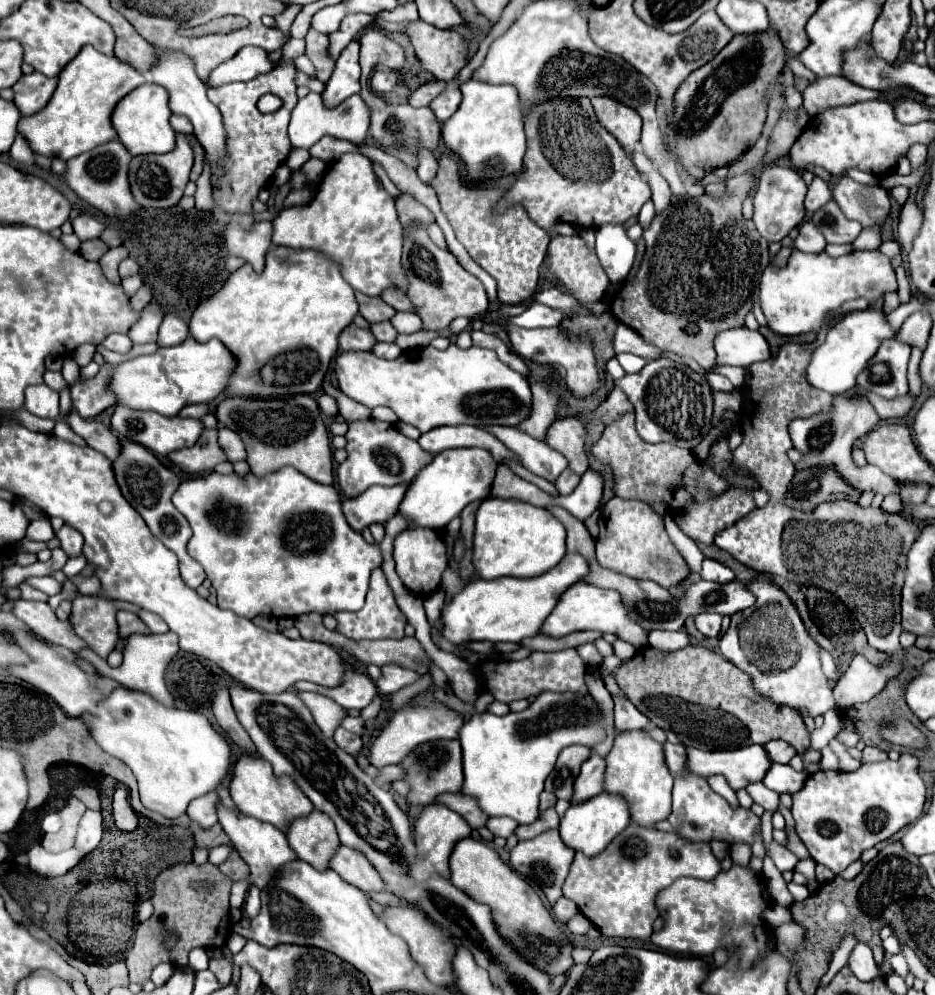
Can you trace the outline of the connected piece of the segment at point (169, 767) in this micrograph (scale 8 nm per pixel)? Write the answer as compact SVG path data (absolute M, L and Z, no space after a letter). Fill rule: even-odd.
M115 688L107 698L103 698L97 704L101 716L93 714L81 714L79 718L89 726L89 732L93 740L111 756L125 762L137 782L139 782L139 794L145 808L163 814L165 818L177 818L185 814L189 802L193 798L199 798L207 792L213 792L229 774L231 770L231 746L223 734L219 734L205 714L193 712L193 710L181 710L181 708L169 708L153 696L145 692L133 692L127 688Z

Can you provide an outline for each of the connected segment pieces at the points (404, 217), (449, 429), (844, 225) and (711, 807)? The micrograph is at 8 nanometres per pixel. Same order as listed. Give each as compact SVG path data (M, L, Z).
M401 194L397 198L397 212L399 212L399 220L401 220L403 228L407 228L413 220L419 220L423 224L435 220L433 214L423 204L419 204L415 198L411 198L409 194Z
M445 426L445 428L435 428L433 432L425 432L421 434L421 438L417 440L421 444L423 450L439 454L443 450L449 448L485 448L493 454L493 458L501 464L503 460L517 460L517 456L513 452L509 452L505 448L505 444L501 444L501 440L497 440L495 436L491 436L489 432L481 430L481 428L473 428L473 426Z
M835 200L825 204L821 210L813 212L811 220L821 230L821 234L827 240L827 244L847 244L847 242L853 242L859 236L859 232L861 232L861 230L849 230L849 222L851 220L843 216L843 212L841 212L841 208L837 206Z
M681 774L675 776L675 786L673 786L673 812L667 818L673 826L673 830L689 840L689 842L711 842L711 840L721 840L727 844L737 844L737 842L745 842L745 844L753 844L755 836L759 834L761 828L761 818L755 816L751 810L747 808L731 808L729 802L715 794L707 780L701 776L693 776L693 774Z

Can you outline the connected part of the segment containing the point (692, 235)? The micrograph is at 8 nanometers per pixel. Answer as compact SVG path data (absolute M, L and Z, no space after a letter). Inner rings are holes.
M741 174L727 180L727 194L721 198L713 198L709 194L671 196L669 208L659 212L649 228L643 230L647 252L641 268L631 282L627 280L619 286L609 310L621 324L639 332L647 344L675 352L677 356L689 356L699 366L711 368L715 364L713 338L721 330L745 324L745 316L759 296L759 266L769 266L767 240L757 232L755 224L745 220L741 214L741 202L743 196L747 196L749 184L751 176Z

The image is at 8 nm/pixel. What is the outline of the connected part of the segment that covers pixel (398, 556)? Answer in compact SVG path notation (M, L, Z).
M417 528L417 532L403 530L393 540L393 558L397 564L399 578L413 594L427 596L439 588L441 574L447 568L447 554L445 554L445 542L437 530L431 528Z

